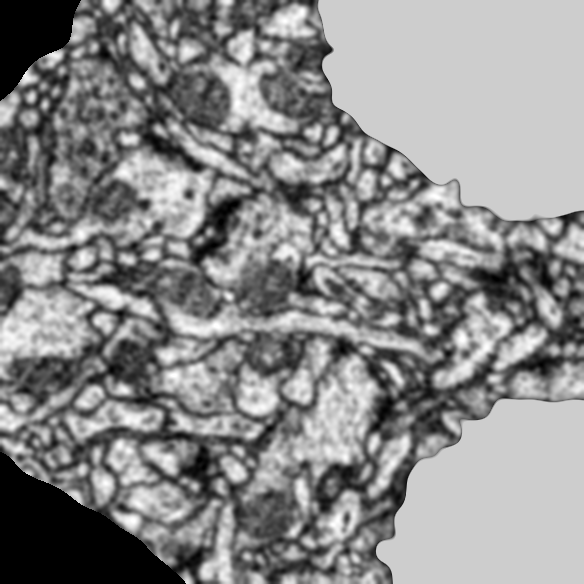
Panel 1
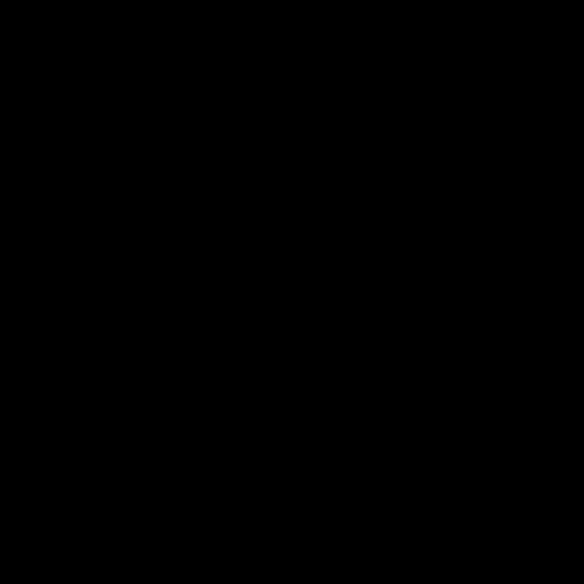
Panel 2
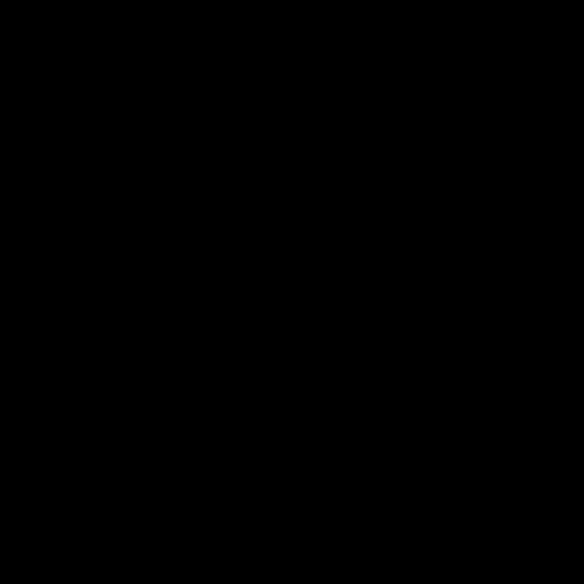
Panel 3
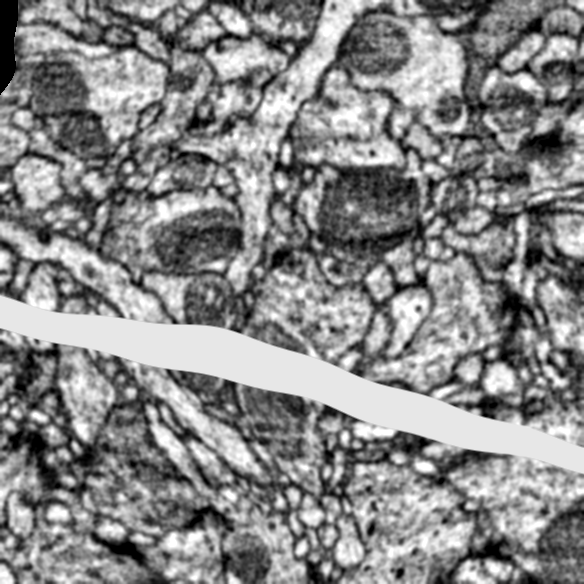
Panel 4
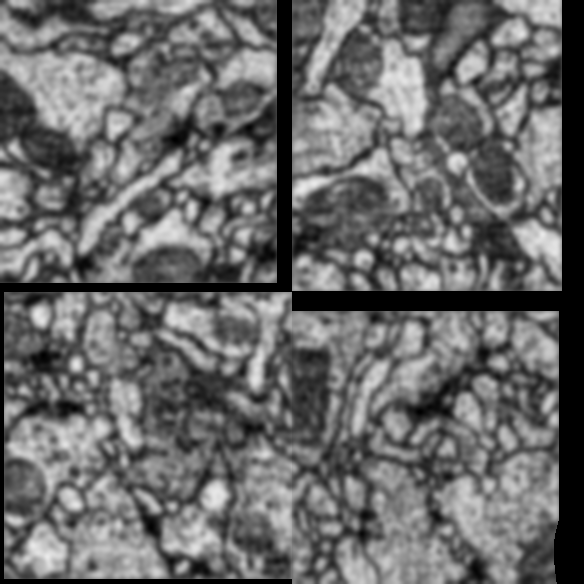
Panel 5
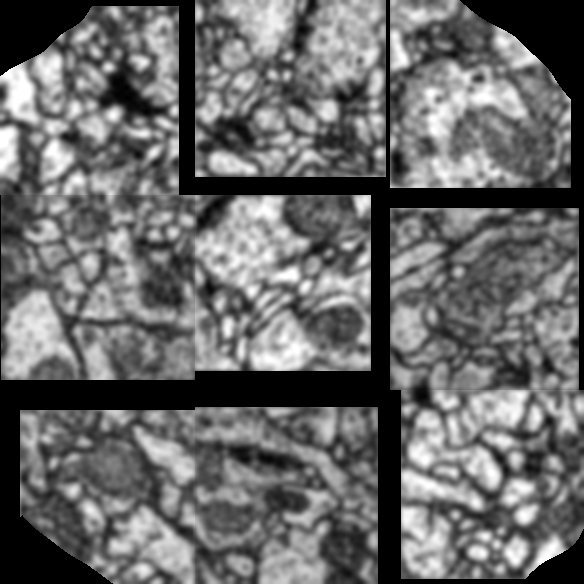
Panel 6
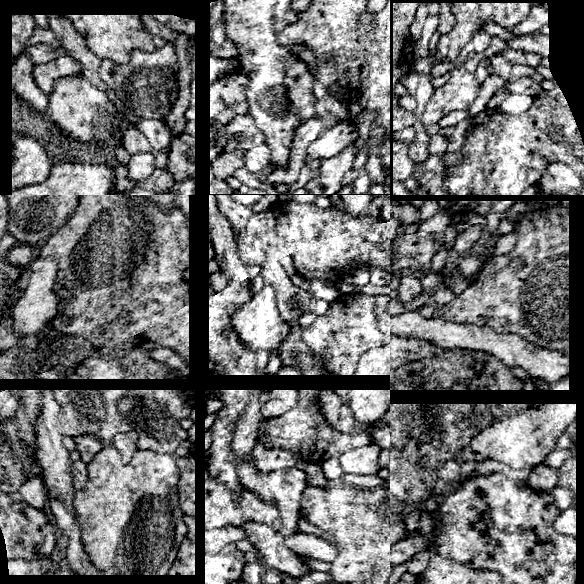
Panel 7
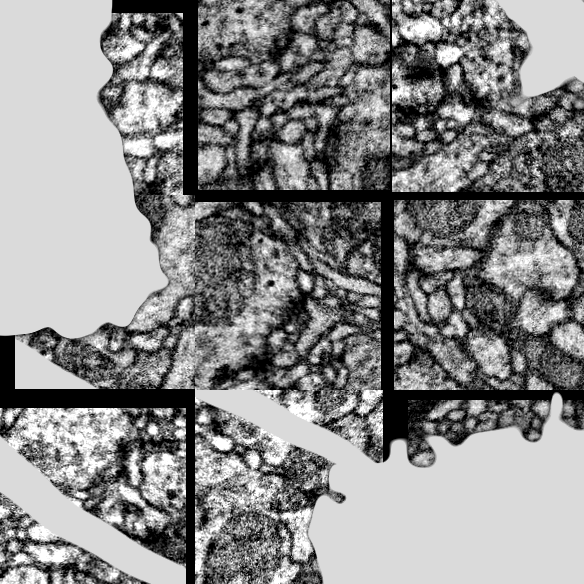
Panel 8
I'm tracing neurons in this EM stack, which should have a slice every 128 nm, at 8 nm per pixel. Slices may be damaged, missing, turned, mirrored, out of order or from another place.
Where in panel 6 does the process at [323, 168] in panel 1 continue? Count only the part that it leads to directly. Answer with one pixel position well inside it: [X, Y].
[156, 366]

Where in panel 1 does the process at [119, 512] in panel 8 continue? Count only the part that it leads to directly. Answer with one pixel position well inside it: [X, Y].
[172, 456]

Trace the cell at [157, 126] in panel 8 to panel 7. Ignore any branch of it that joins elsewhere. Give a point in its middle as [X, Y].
[259, 321]

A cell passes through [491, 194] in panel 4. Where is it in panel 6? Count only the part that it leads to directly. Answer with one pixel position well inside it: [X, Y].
[57, 203]

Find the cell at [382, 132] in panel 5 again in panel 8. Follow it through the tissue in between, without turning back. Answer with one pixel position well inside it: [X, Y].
[455, 289]

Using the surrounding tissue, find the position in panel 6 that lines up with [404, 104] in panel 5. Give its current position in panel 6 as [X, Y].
[46, 316]

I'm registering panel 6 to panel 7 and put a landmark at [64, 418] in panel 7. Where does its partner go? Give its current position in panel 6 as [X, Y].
[210, 543]

